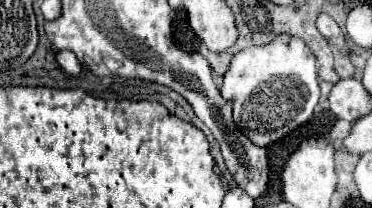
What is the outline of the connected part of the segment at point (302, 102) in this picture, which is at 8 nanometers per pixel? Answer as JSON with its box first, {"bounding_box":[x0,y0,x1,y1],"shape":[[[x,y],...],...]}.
{"bounding_box":[221,35,319,147],"shape":[[[281,35],[263,47],[245,49],[233,57],[223,77],[221,95],[233,103],[233,121],[237,127],[255,145],[265,147],[311,119],[319,101],[315,55],[301,39],[289,35]]]}

